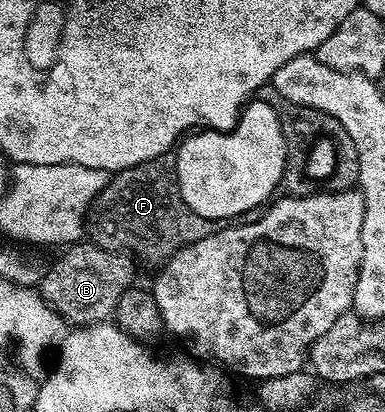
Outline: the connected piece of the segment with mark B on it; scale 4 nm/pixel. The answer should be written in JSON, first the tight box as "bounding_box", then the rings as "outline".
{"bounding_box":[38,240,137,327],"outline":[[[91,240],[69,245],[64,252],[52,267],[43,271],[38,285],[40,295],[73,327],[95,326],[98,322],[109,321],[115,315],[118,300],[122,300],[127,290],[133,289],[137,263],[119,250],[104,250]]]}

